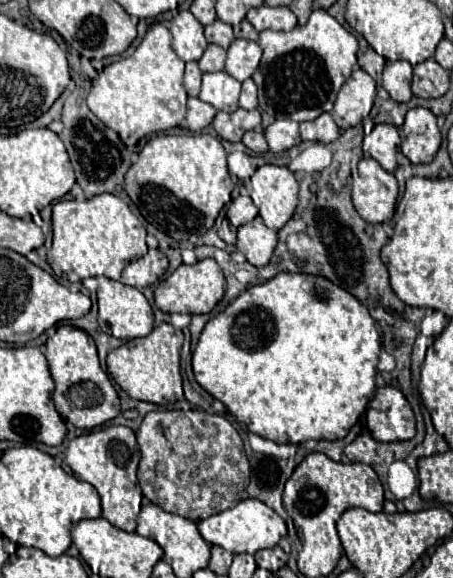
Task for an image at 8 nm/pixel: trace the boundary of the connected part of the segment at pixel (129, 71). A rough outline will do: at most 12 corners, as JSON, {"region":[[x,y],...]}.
{"region":[[165,25],[107,65],[87,107],[125,145],[185,119]]}

